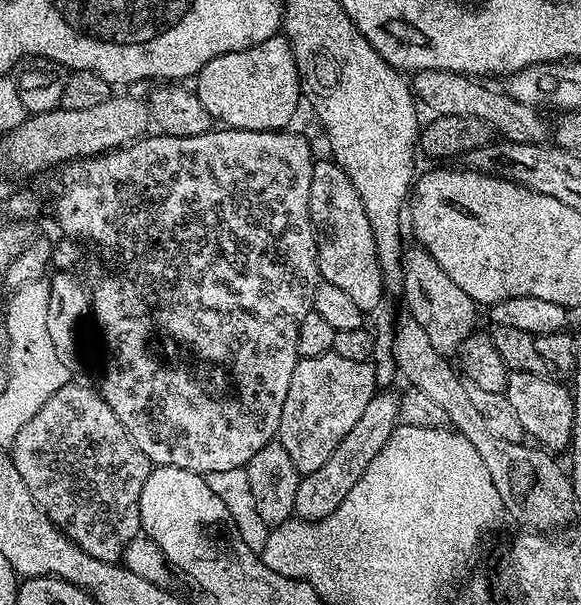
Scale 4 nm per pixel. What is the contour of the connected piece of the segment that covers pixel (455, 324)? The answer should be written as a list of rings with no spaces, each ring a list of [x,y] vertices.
[[[407,246],[404,262],[406,268],[401,298],[406,299],[409,318],[420,321],[420,329],[428,333],[428,341],[432,341],[436,353],[453,356],[458,346],[479,326],[479,308],[472,297],[468,297],[468,293],[464,293],[464,289],[460,289],[460,285],[456,285],[456,281],[452,281],[452,277],[448,277],[448,273],[444,273],[444,269],[440,269],[434,258],[421,247]]]

